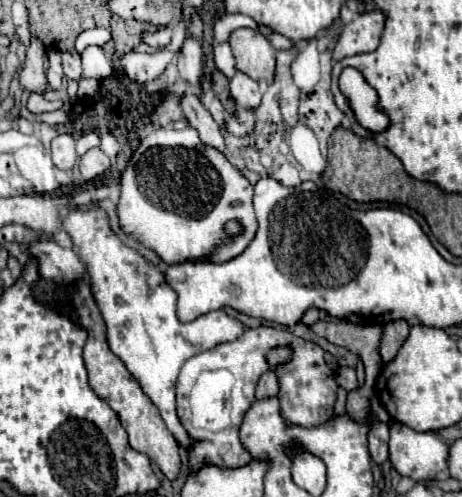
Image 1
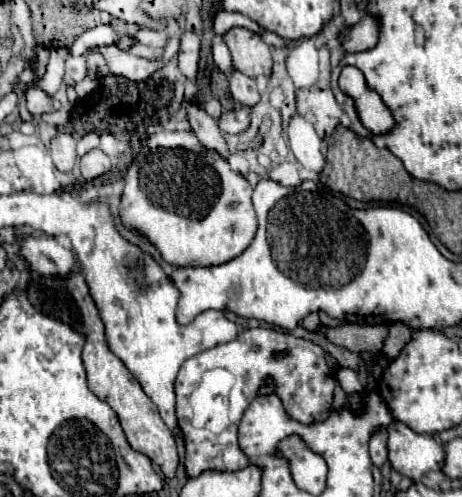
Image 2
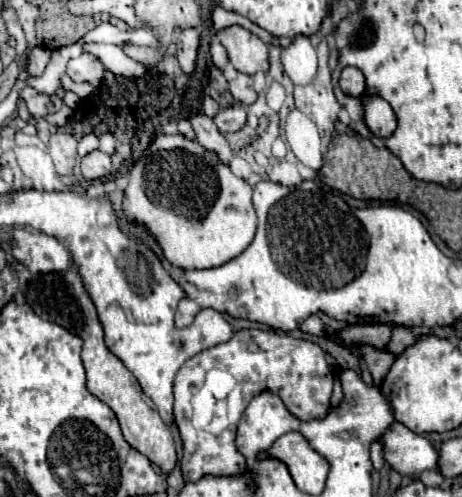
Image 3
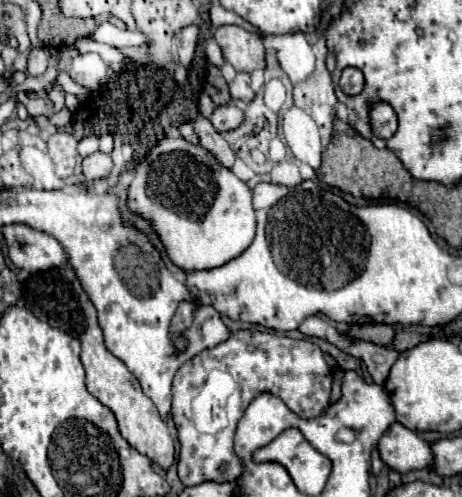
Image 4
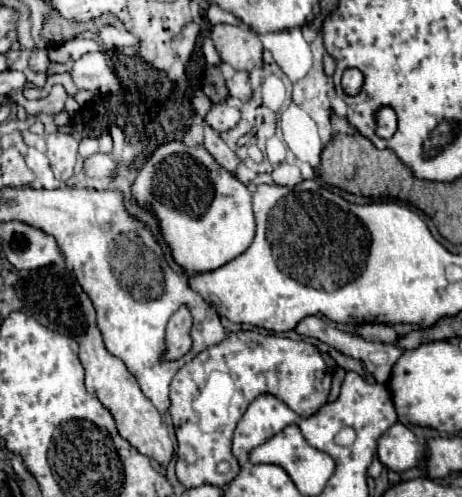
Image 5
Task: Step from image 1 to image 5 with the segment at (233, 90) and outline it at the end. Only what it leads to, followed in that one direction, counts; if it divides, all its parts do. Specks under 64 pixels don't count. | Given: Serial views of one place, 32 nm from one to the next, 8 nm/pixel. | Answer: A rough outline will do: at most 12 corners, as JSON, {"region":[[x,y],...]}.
{"region":[[236,72],[226,82],[232,98],[252,98],[248,72]]}

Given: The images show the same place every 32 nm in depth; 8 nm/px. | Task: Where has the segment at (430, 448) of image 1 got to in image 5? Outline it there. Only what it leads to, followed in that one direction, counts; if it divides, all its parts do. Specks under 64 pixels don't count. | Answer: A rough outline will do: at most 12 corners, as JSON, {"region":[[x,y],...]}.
{"region":[[396,422],[378,440],[394,472],[424,466],[426,444]]}

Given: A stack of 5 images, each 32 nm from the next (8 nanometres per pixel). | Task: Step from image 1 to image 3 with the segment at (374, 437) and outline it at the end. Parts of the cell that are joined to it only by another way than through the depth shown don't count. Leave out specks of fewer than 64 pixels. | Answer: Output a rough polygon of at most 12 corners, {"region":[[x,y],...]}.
{"region":[[382,436],[370,444],[370,456],[376,470],[384,466]]}

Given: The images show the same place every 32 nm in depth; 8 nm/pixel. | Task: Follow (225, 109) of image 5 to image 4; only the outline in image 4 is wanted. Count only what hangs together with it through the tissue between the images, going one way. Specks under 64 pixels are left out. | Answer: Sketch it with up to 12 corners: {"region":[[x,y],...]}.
{"region":[[218,106],[210,116],[218,132],[236,130],[244,120],[238,106]]}

